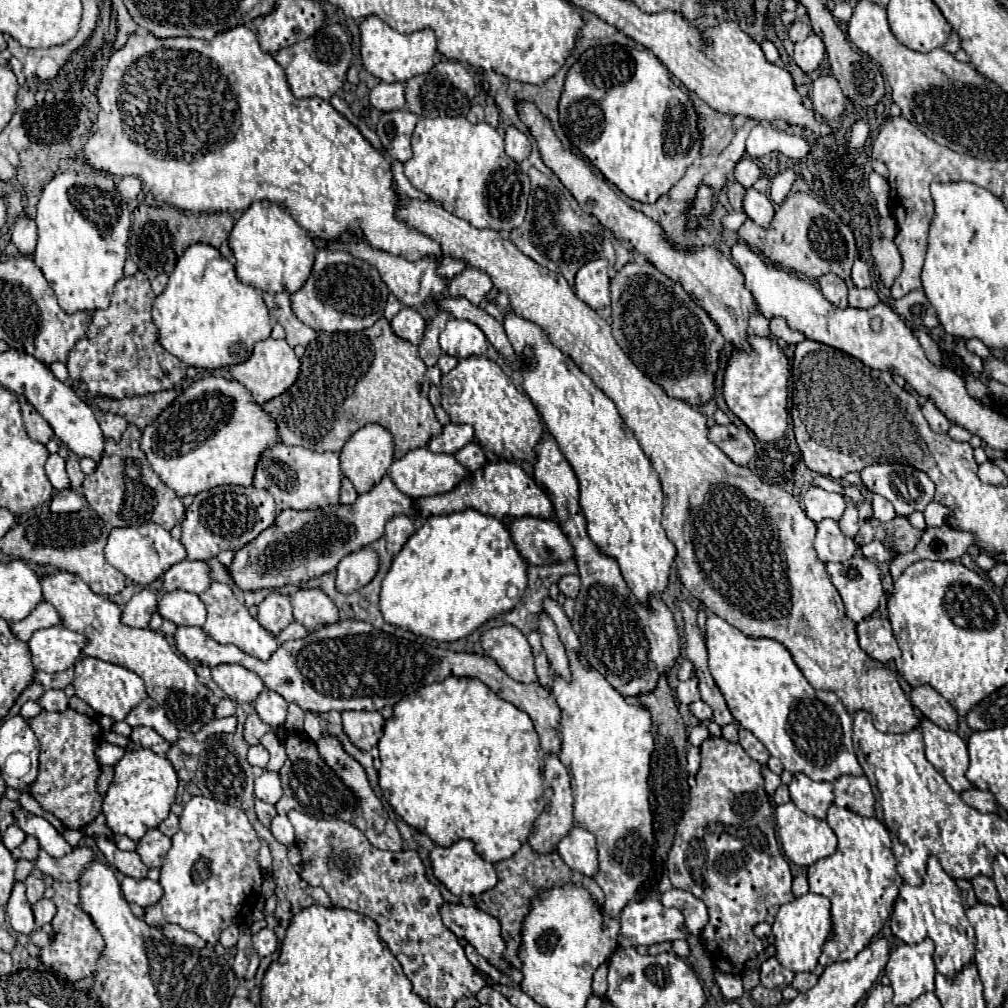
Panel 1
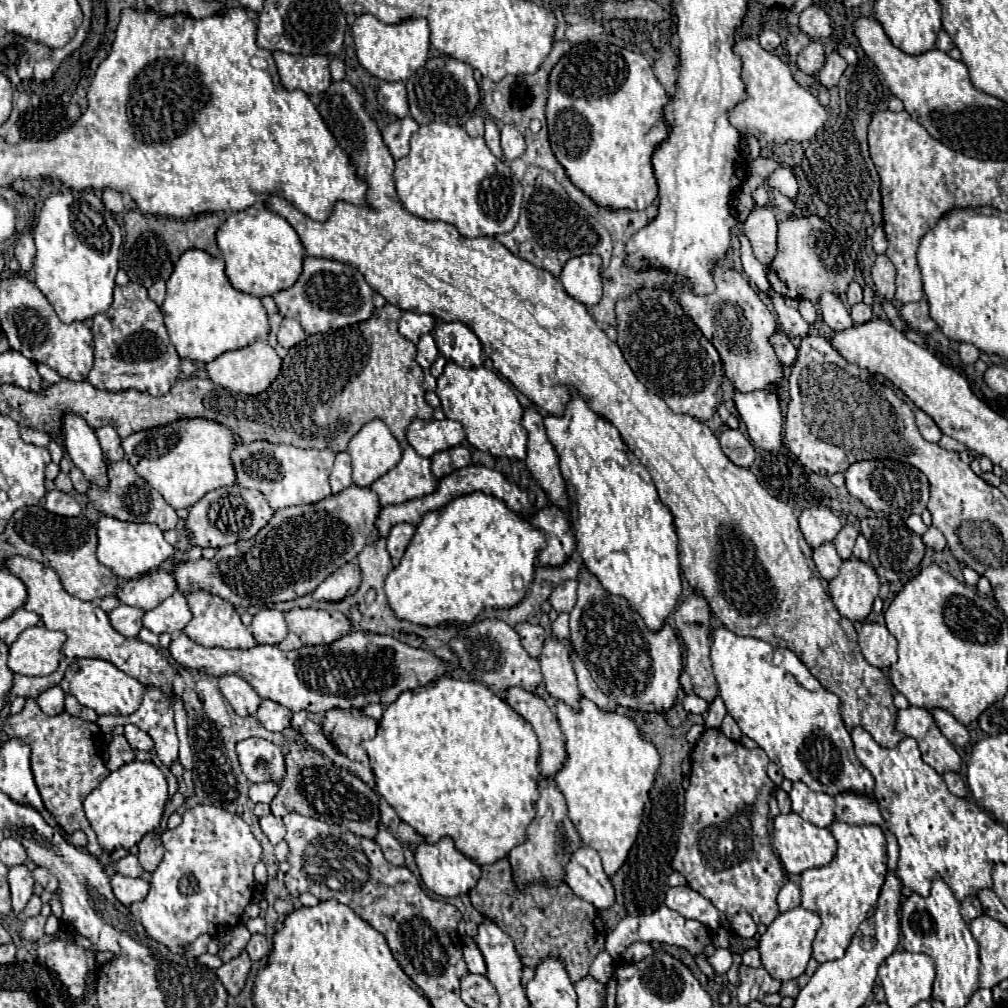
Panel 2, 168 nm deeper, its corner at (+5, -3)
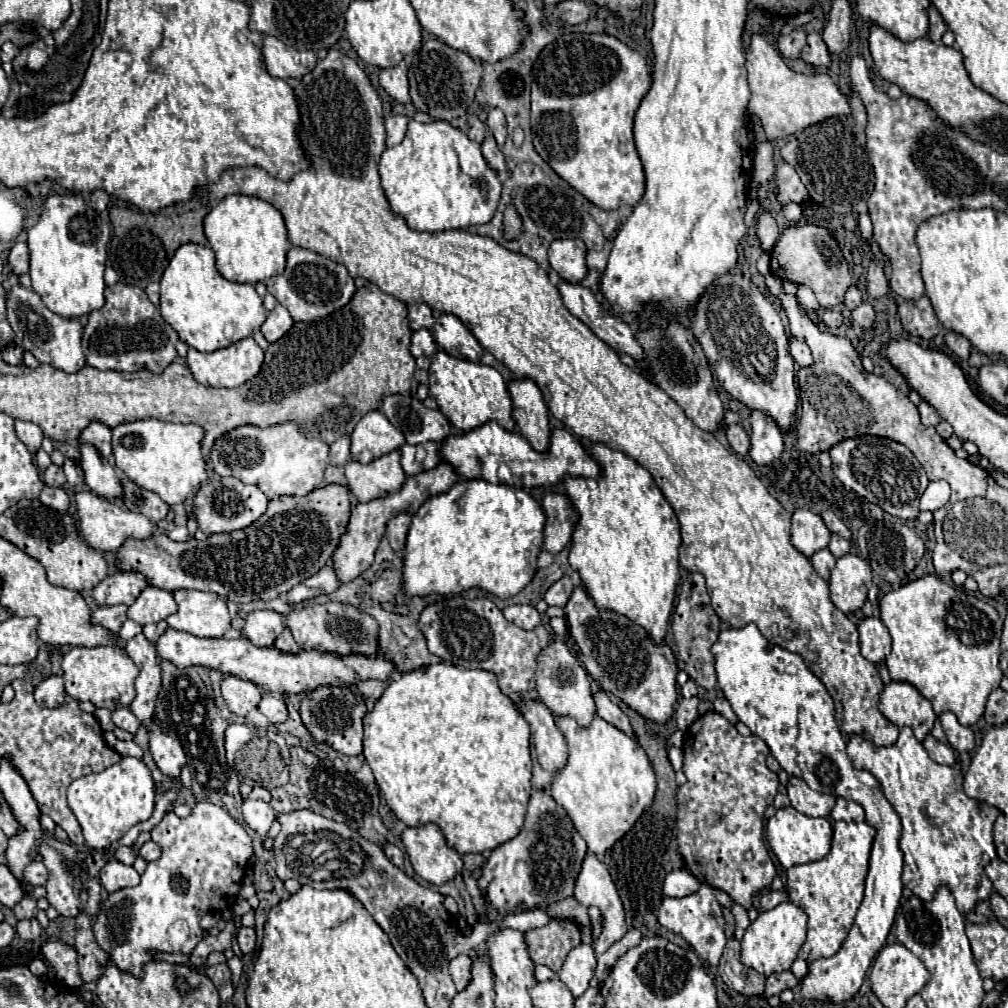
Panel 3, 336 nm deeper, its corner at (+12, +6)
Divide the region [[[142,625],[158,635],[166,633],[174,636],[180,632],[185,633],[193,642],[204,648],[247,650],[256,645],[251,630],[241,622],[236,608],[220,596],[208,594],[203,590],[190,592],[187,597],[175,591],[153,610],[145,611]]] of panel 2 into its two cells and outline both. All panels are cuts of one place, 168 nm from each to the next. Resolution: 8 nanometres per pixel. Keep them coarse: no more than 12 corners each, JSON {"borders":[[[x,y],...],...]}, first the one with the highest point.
{"borders":[[[199,590],[182,633],[204,648],[256,645],[231,603]],[[175,591],[153,610],[143,627],[153,634],[178,634],[192,614]]]}

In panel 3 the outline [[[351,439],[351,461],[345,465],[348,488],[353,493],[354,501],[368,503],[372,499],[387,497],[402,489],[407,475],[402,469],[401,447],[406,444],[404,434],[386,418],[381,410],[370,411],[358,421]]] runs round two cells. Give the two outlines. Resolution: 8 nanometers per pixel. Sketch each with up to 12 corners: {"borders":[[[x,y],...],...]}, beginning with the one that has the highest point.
{"borders":[[[381,410],[349,437],[351,460],[368,464],[406,444]],[[401,450],[368,464],[345,465],[354,501],[368,503],[402,489]]]}

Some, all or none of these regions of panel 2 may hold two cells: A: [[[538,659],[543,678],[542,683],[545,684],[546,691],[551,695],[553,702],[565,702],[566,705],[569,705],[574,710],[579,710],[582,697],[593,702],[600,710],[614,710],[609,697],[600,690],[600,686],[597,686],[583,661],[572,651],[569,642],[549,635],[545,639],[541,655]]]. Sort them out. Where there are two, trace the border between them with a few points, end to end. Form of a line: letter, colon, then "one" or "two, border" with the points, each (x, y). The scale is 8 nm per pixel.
A: two, border (573, 652), (569, 657), (570, 662), (582, 696)

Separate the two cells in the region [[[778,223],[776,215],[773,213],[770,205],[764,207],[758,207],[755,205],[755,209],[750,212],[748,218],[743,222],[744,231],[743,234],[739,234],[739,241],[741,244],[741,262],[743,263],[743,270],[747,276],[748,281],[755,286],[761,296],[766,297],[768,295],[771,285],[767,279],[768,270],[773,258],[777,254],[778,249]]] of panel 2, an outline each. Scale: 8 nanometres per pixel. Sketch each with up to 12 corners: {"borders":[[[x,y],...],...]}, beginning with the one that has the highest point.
{"borders":[[[769,204],[755,205],[743,222],[754,258],[770,266],[778,223]],[[743,234],[741,262],[747,279],[766,297],[769,267],[754,258],[749,239]]]}

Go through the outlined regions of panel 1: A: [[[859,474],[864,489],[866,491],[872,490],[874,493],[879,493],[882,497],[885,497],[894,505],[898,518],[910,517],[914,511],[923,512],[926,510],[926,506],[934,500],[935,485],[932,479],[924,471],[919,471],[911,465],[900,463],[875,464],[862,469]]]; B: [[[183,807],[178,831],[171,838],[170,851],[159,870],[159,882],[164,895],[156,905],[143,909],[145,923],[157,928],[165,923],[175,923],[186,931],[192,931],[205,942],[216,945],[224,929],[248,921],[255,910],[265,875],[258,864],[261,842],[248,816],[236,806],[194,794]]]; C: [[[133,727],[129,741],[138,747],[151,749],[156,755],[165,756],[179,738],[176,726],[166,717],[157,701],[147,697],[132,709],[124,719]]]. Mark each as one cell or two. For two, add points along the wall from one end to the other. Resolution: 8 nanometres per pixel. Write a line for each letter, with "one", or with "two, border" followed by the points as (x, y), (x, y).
A: one
B: one
C: two, border (133, 728), (140, 725), (150, 726), (170, 744)

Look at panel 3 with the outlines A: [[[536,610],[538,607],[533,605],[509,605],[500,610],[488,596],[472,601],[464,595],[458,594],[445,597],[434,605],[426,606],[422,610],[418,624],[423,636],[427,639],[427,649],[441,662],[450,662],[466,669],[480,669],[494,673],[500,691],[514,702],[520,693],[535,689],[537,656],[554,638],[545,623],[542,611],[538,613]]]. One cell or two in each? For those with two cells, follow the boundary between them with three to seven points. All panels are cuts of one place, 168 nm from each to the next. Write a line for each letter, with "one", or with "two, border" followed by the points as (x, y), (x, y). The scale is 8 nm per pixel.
A: two, border (503, 610), (502, 613), (505, 618), (525, 630), (544, 623)

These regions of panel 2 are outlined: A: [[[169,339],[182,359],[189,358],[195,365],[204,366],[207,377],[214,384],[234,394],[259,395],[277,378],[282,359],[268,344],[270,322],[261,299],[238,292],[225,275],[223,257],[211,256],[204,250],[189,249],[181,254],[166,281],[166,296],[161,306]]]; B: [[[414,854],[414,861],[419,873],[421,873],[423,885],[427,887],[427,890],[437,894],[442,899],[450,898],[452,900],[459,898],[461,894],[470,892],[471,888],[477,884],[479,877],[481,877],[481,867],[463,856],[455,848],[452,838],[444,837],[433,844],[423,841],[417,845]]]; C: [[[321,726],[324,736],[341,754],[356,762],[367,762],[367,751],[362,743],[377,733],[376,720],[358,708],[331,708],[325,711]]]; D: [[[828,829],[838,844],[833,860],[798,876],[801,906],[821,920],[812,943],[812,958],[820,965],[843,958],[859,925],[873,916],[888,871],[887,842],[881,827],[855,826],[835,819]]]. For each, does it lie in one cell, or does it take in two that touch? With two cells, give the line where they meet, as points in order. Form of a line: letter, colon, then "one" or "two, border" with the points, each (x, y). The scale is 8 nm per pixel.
A: two, border (267, 341), (256, 339), (237, 349), (229, 349), (202, 365)
B: one
C: one
D: one

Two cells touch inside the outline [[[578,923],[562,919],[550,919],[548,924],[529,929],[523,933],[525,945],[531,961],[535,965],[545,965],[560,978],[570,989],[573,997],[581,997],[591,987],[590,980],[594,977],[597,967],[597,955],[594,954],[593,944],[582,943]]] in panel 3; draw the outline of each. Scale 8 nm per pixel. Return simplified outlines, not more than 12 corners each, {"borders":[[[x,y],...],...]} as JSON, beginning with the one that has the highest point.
{"borders":[[[550,919],[523,933],[531,961],[557,976],[582,943],[578,923]],[[581,943],[567,953],[557,977],[581,997],[591,987],[597,955]]]}

